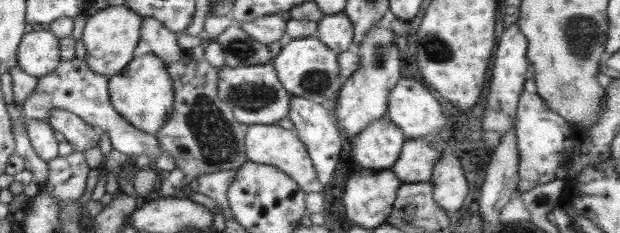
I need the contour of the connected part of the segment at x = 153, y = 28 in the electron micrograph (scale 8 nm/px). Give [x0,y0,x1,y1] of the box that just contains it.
[140,17,182,63]

